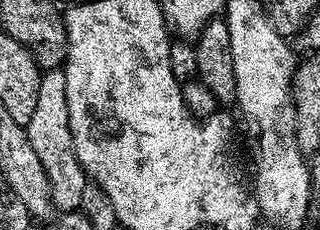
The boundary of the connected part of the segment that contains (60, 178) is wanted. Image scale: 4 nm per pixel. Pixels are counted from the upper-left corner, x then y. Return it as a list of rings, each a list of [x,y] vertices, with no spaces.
[[[51,68],[42,72],[40,98],[36,98],[36,110],[32,122],[25,126],[26,137],[44,166],[44,174],[50,183],[50,201],[62,214],[74,214],[80,209],[80,198],[84,198],[84,186],[88,183],[85,170],[76,158],[72,146],[72,134],[68,126],[68,98],[66,97],[66,74],[62,68]]]

